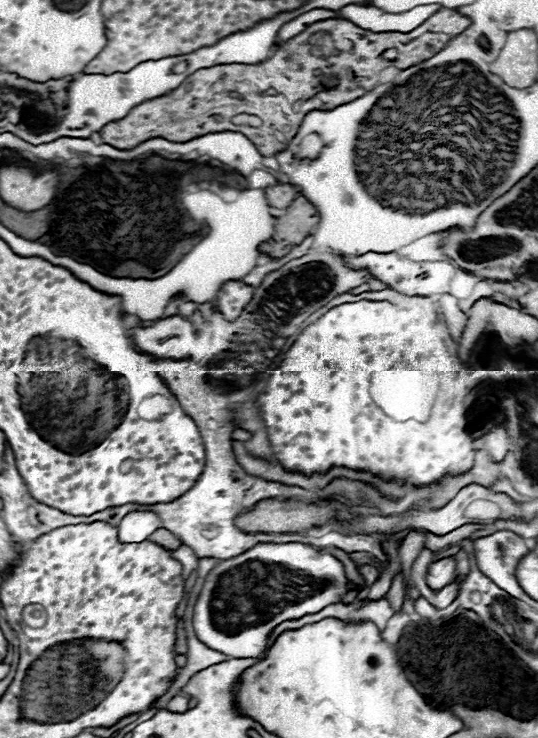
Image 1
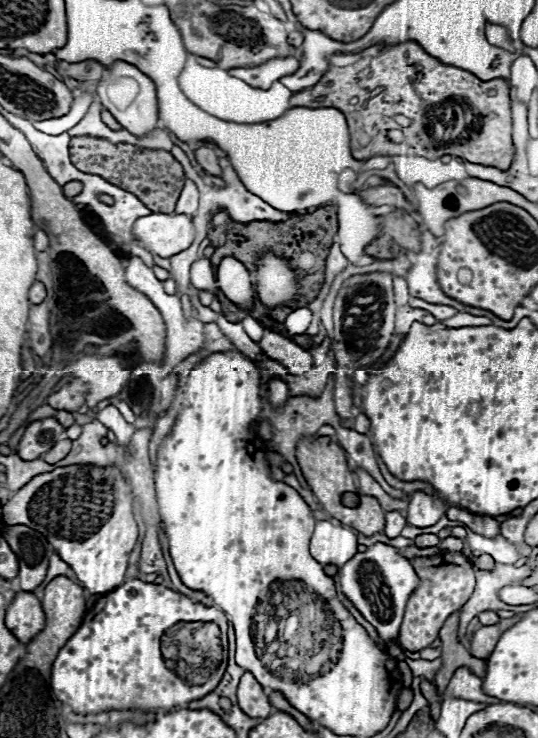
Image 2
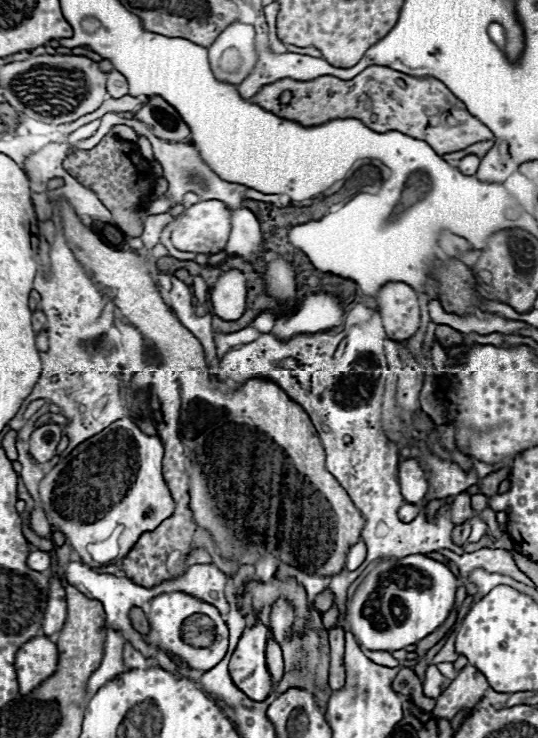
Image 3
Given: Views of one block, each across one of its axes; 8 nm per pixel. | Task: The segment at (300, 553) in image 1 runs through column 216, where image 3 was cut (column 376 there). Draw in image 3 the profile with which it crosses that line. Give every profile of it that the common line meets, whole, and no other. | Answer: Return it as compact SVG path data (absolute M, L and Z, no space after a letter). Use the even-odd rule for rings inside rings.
M410 554L406 558L386 558L380 564L376 564L372 572L356 588L348 606L346 628L356 636L356 642L362 648L384 650L384 652L402 650L432 634L448 618L454 606L454 592L456 592L456 576L442 562L436 562L424 554Z

